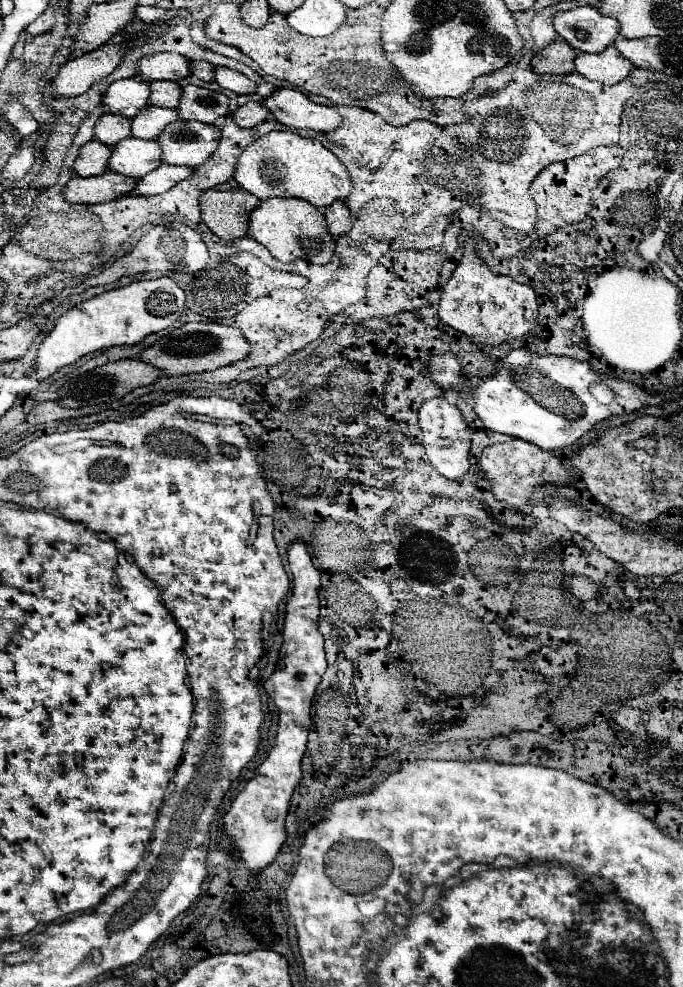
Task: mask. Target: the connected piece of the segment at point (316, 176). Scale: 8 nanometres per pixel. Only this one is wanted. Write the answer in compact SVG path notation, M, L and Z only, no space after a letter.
M290 130L268 132L244 148L236 160L234 180L260 200L270 196L302 198L318 208L326 208L334 200L346 200L352 188L348 170L332 152L320 144L320 140L302 138Z

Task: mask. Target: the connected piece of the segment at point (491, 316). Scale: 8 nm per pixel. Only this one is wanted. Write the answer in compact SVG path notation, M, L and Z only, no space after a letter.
M468 238L464 242L464 254L456 270L442 288L438 316L444 324L464 332L474 344L478 344L478 348L498 346L502 342L528 334L536 326L538 302L530 286L518 284L514 278L498 274L490 266L486 266L476 252L476 240Z

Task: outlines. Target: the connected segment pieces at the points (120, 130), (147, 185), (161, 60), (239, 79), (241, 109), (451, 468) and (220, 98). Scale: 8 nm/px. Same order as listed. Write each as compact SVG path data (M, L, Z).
M102 114L94 126L94 138L106 146L114 146L130 136L130 118L118 114Z
M162 164L154 172L148 172L144 178L140 178L132 190L134 196L152 196L152 194L162 194L170 190L174 184L180 180L188 178L192 174L190 168L184 166L166 166Z
M158 52L152 56L146 56L138 60L136 64L136 76L144 82L154 82L154 80L174 80L178 82L180 78L190 76L190 66L188 58L180 54L170 54L170 52Z
M216 68L214 78L222 88L232 90L234 94L252 94L258 88L250 78L246 78L244 74L240 74L236 70L230 70L230 68Z
M248 102L244 106L238 106L232 114L232 120L242 128L254 128L262 120L268 118L268 110L260 102Z
M432 398L424 402L418 410L418 422L424 434L424 448L426 458L430 460L432 468L446 476L448 480L462 480L470 470L470 428L464 422L460 410L454 404L448 404L446 398Z
M188 84L182 86L180 106L176 108L176 112L182 120L198 120L214 124L218 116L228 114L228 104L230 104L228 96Z

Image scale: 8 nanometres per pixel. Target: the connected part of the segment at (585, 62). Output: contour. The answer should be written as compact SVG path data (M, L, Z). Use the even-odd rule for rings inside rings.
M608 46L600 54L578 54L574 68L580 76L588 80L598 80L606 86L612 86L628 76L632 62L624 58L614 46Z

